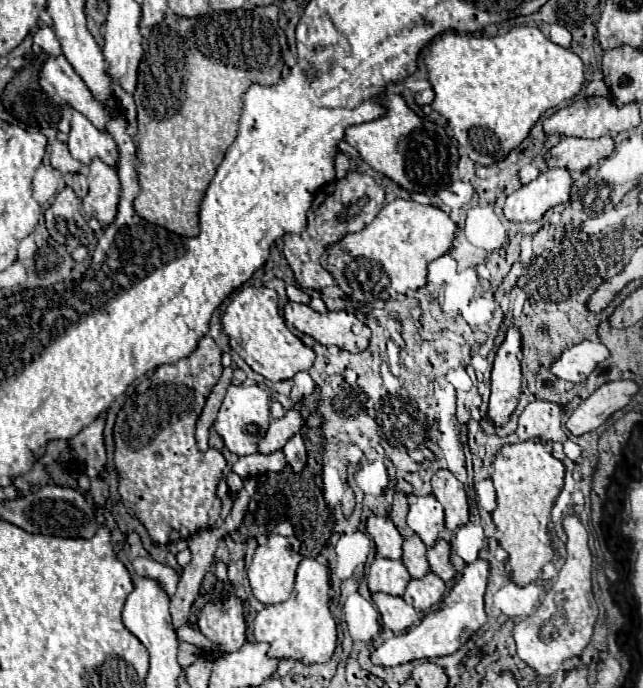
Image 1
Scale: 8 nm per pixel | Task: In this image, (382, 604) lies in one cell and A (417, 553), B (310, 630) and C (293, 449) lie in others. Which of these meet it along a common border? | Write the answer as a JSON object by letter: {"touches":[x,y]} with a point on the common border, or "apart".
{"A":"apart","B":"apart","C":"apart"}

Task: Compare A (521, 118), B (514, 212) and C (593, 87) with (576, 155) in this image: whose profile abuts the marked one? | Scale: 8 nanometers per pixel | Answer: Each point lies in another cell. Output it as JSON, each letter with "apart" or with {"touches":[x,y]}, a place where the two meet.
{"A":"apart","B":{"touches":[562,168]},"C":"apart"}

